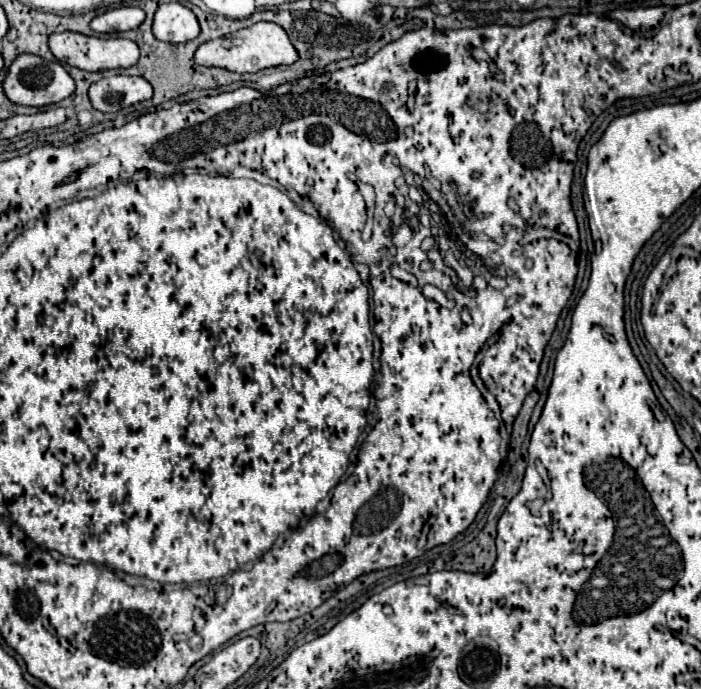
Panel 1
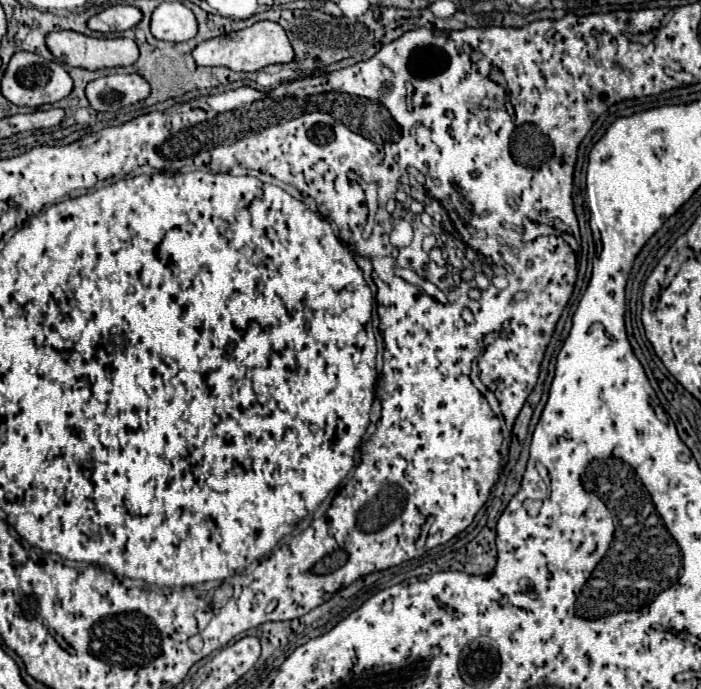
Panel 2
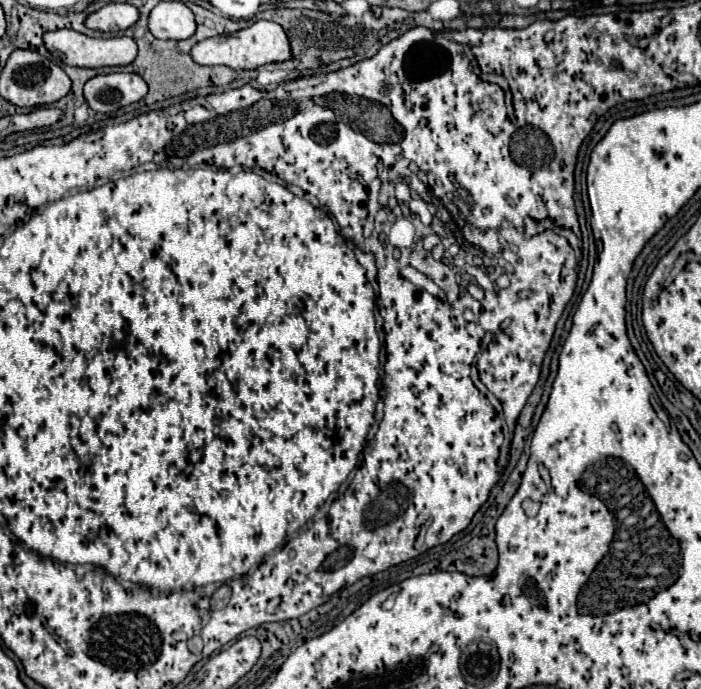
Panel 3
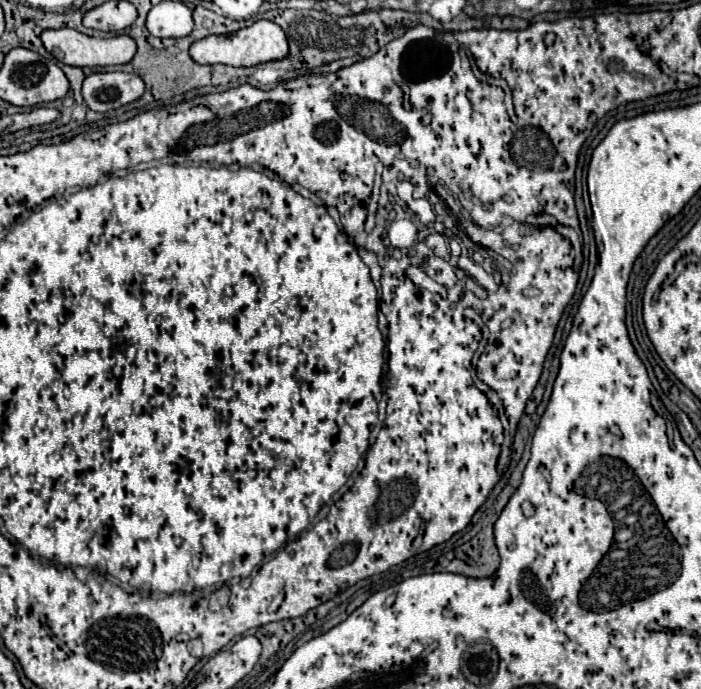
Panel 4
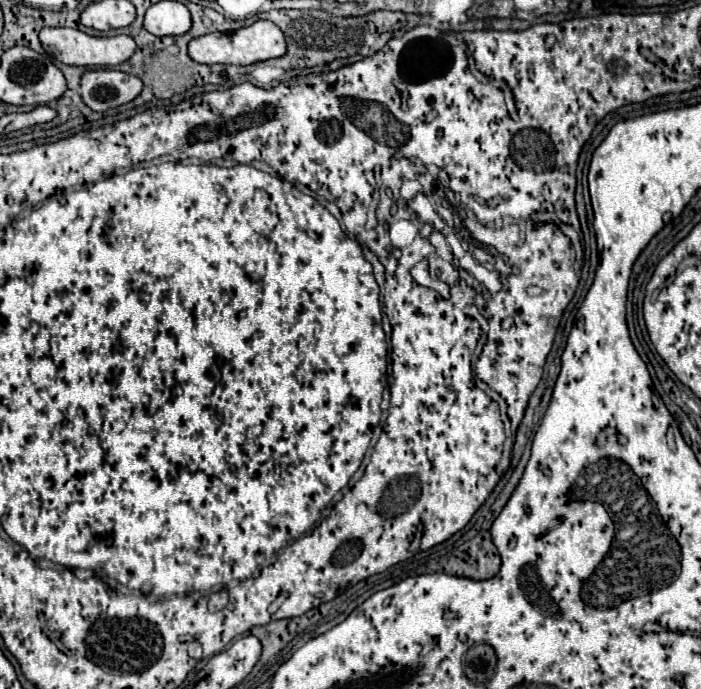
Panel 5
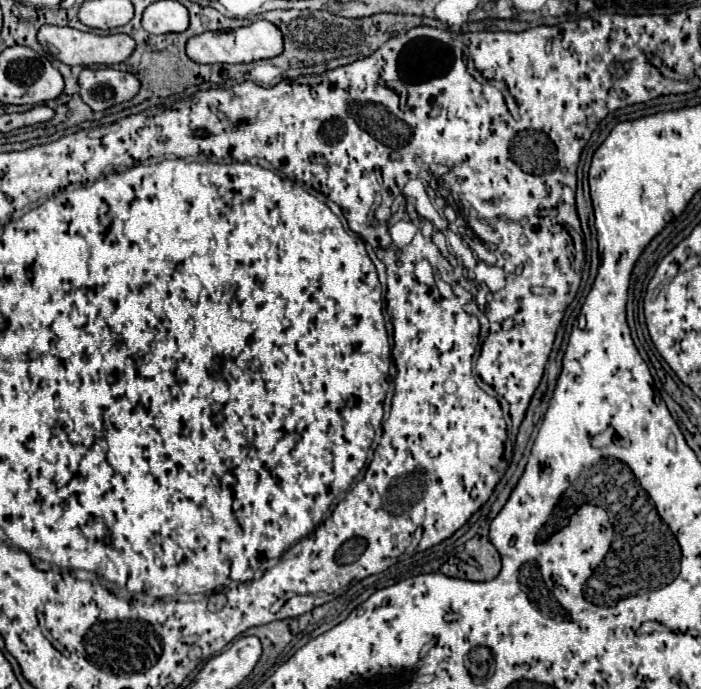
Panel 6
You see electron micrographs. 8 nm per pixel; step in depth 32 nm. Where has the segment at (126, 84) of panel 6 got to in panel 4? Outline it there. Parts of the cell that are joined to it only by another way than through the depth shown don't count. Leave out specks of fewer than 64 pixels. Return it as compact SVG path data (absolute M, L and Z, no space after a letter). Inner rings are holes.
M100 72L82 84L82 96L90 110L108 112L138 100L146 92L146 84L138 74Z

